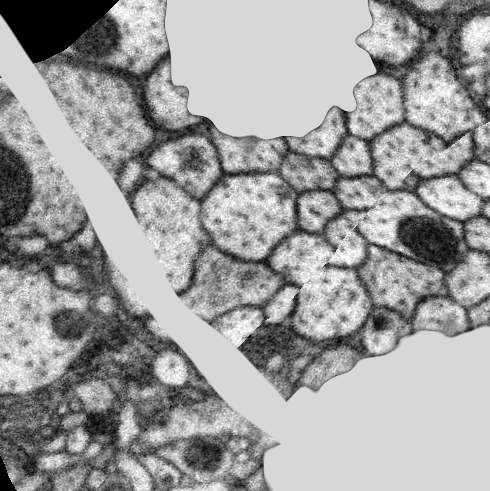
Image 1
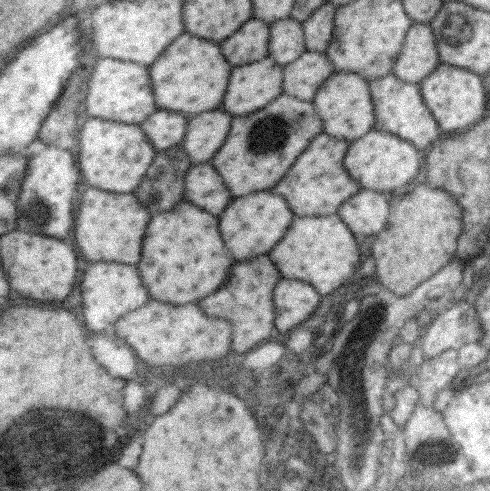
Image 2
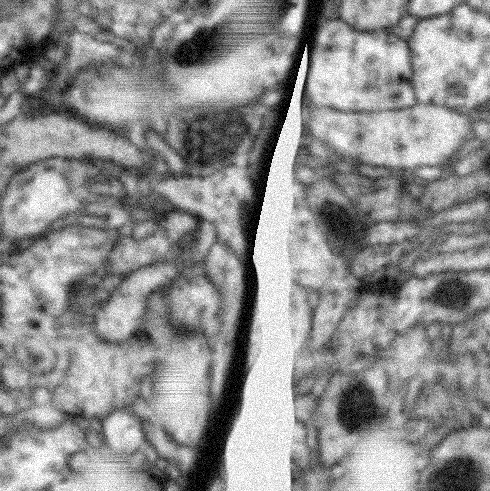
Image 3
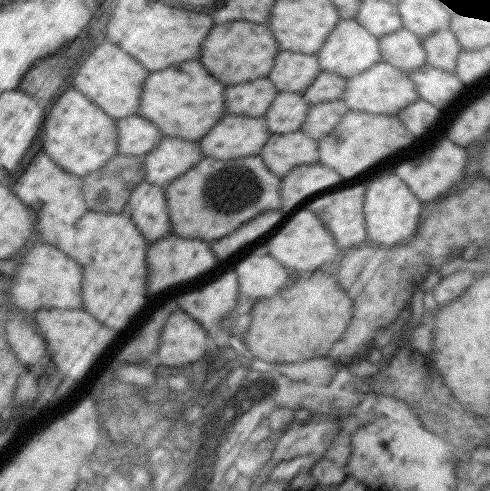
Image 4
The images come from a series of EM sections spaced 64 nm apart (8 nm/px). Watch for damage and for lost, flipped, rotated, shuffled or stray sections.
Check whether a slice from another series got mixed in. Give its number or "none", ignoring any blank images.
3

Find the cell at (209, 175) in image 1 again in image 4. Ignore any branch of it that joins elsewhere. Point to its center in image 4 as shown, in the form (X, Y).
(48, 276)

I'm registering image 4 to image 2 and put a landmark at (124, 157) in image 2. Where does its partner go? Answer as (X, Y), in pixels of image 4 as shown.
(91, 142)

